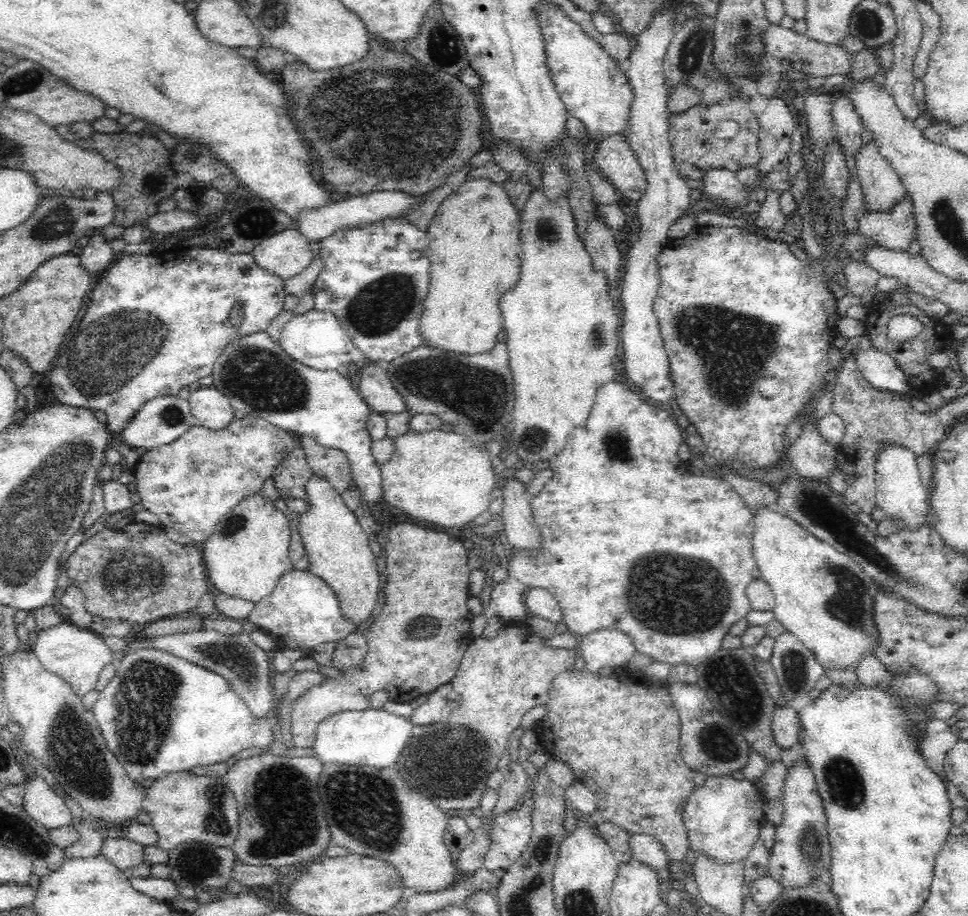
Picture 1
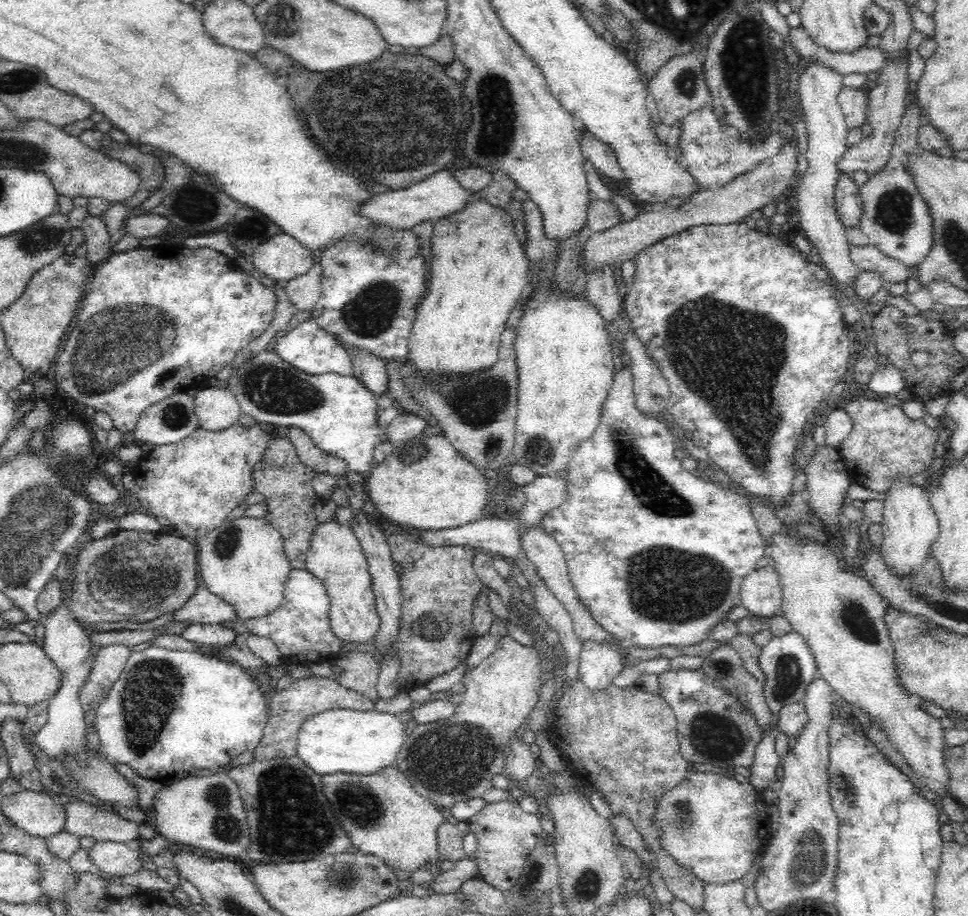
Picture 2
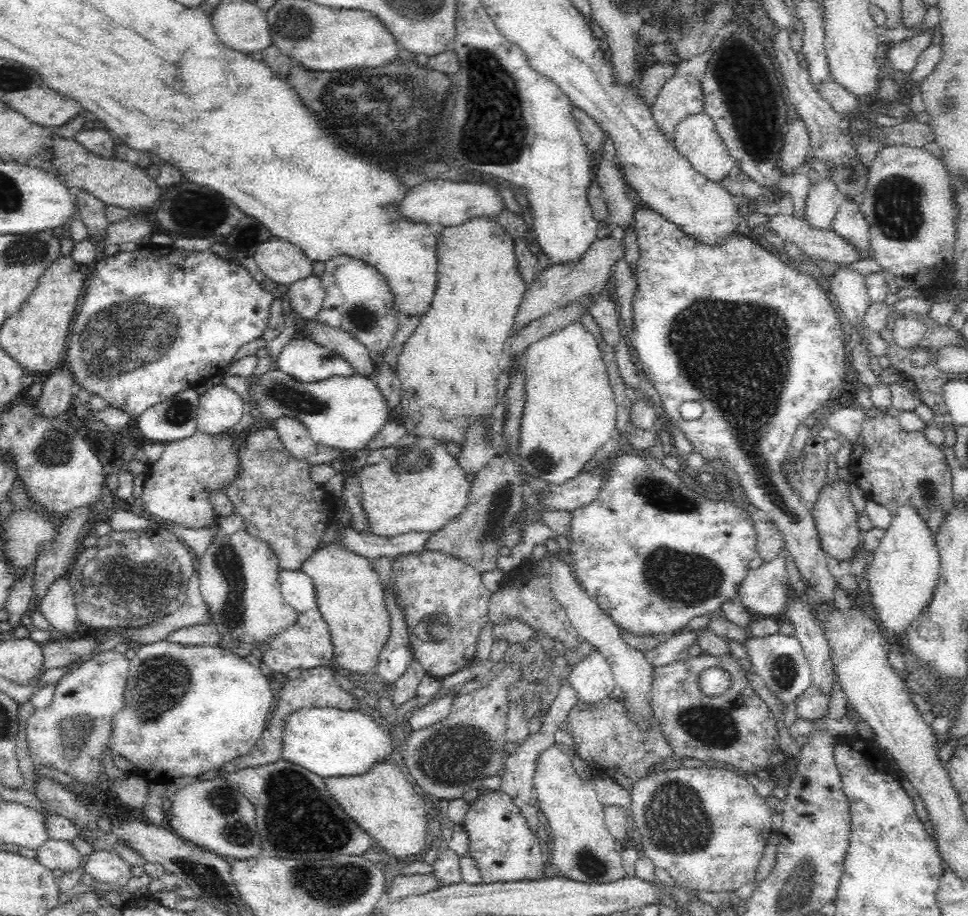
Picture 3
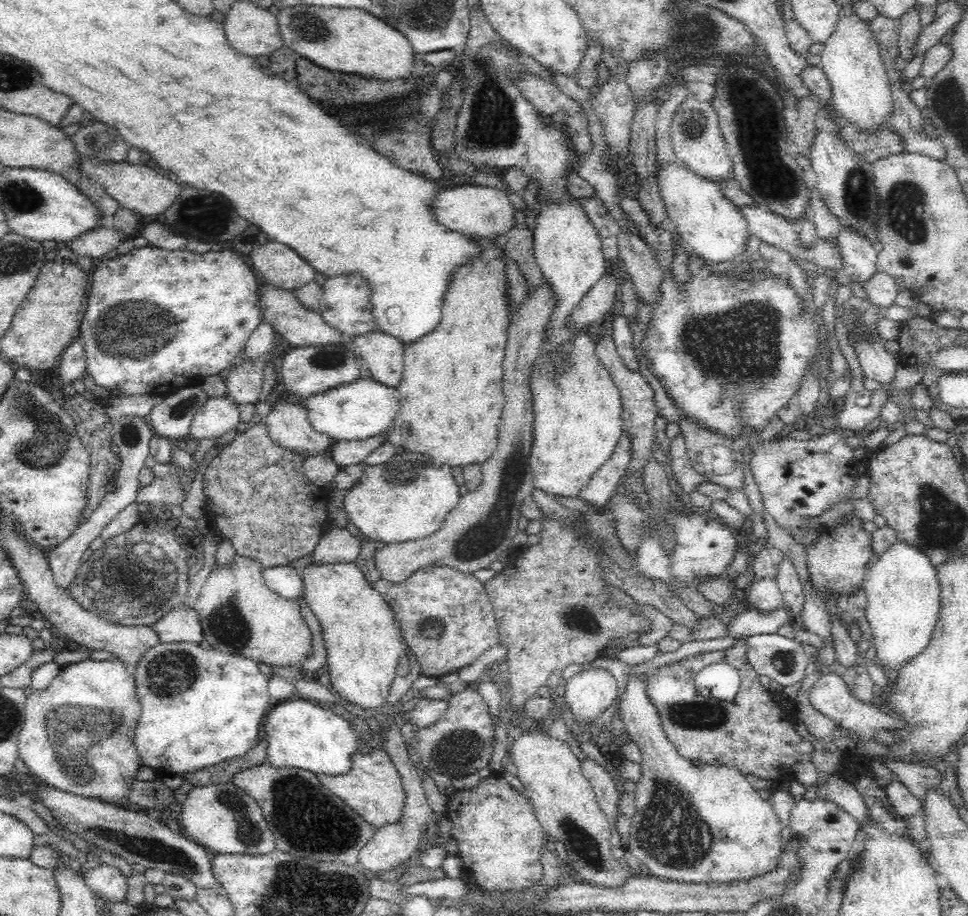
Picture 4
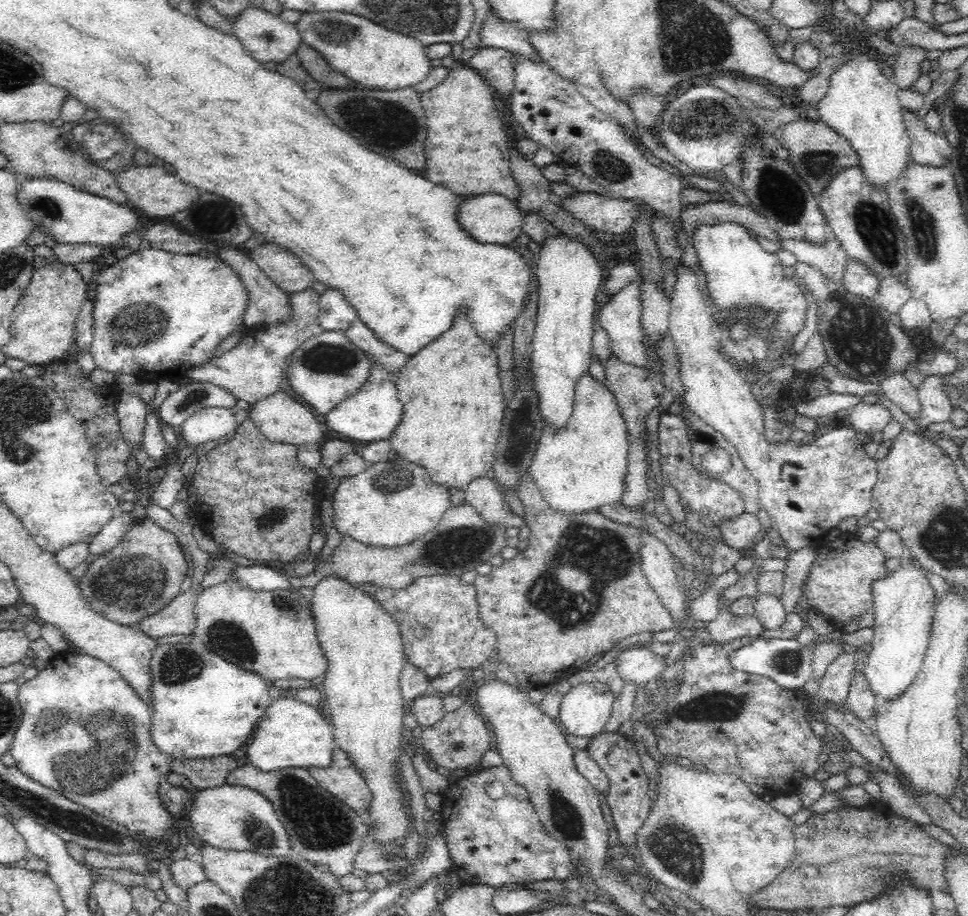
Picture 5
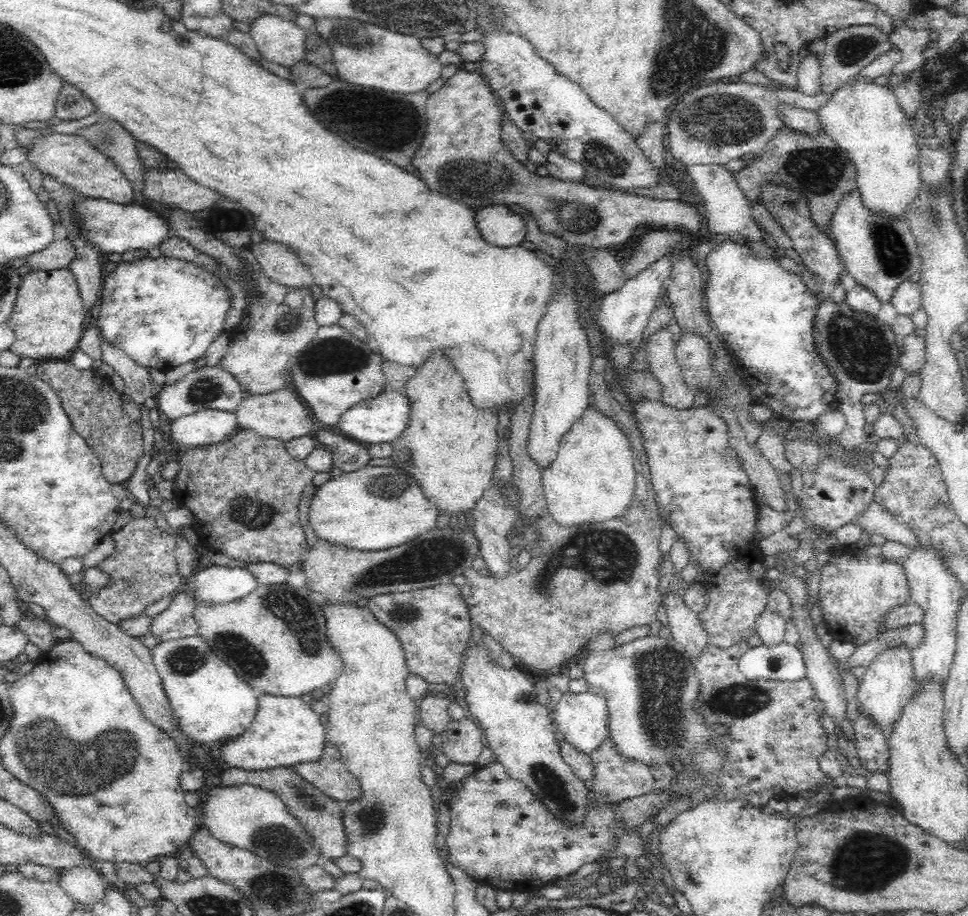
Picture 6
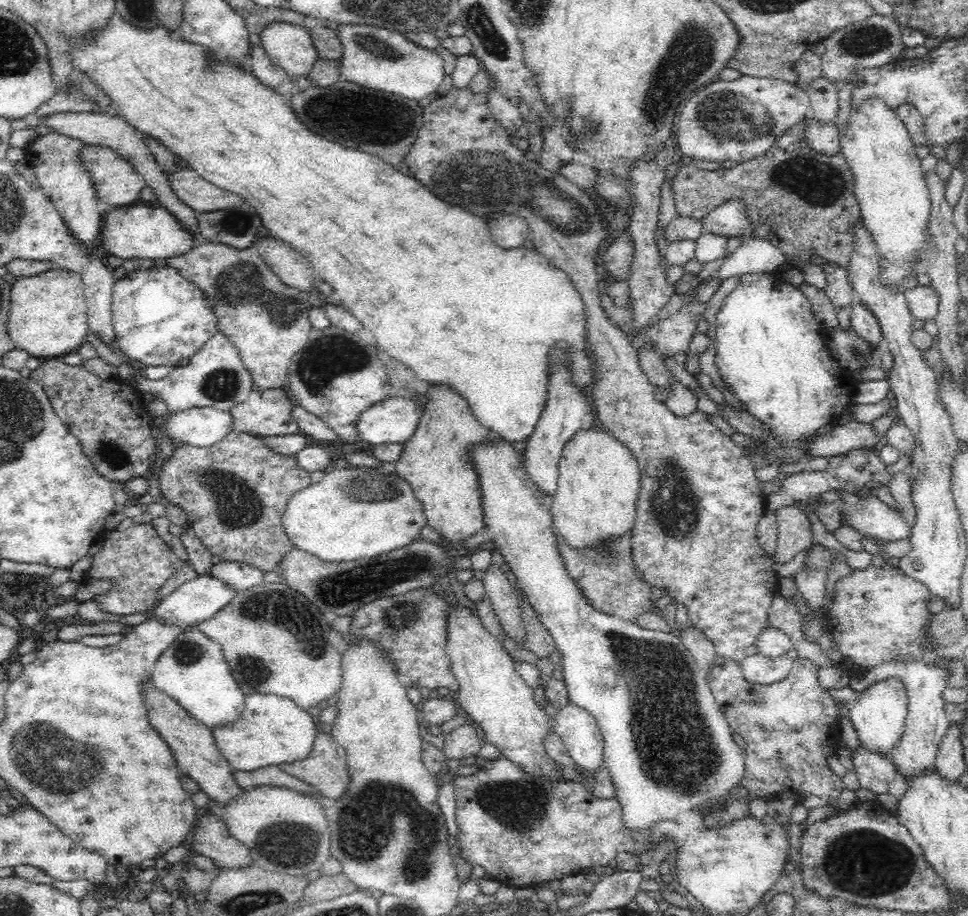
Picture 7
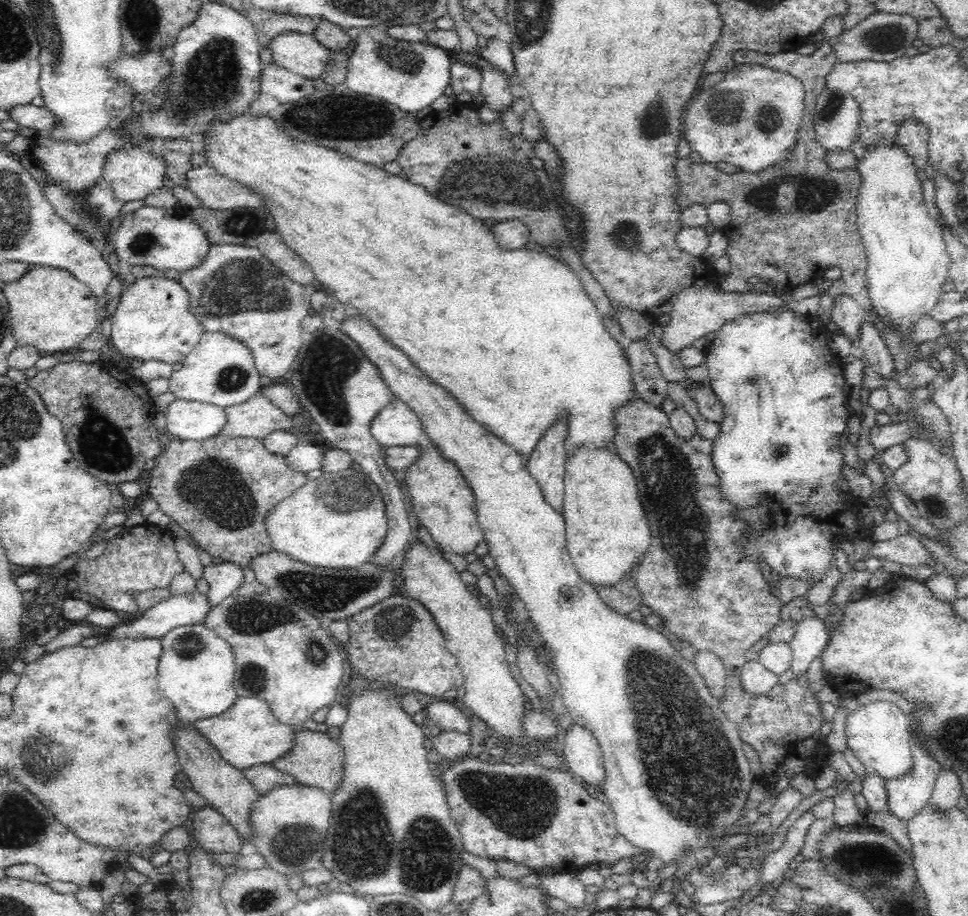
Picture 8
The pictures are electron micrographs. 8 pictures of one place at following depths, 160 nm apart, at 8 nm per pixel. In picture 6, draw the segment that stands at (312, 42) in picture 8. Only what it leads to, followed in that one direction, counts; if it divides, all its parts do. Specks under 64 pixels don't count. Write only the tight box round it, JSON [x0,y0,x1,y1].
[249,14,308,68]

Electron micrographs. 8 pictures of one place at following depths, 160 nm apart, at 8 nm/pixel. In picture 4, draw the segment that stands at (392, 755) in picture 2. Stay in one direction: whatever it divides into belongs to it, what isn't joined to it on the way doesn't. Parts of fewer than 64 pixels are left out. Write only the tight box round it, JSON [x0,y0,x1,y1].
[263,698,362,776]

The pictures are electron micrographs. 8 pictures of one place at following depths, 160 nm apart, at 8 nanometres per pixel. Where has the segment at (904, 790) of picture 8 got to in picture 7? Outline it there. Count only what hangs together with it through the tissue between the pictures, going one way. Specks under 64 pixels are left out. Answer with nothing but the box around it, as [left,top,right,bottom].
[849,662,948,785]

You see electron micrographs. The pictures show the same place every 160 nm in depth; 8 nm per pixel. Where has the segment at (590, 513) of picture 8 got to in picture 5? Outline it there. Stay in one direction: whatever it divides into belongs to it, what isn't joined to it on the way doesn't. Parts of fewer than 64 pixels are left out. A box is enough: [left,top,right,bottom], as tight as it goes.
[529,374,629,516]

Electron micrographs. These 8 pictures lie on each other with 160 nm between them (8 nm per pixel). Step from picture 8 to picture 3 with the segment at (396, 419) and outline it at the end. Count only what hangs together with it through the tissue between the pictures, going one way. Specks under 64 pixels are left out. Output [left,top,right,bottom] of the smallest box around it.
[250,368,389,453]

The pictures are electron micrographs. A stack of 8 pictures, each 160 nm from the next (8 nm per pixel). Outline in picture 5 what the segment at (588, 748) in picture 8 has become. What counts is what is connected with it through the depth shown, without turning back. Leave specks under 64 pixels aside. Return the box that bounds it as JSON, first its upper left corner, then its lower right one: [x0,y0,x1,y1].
[558,679,615,738]

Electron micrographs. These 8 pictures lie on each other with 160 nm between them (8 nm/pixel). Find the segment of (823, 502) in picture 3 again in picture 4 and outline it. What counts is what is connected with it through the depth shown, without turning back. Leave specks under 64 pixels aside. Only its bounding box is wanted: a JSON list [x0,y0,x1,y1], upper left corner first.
[805,517,875,604]

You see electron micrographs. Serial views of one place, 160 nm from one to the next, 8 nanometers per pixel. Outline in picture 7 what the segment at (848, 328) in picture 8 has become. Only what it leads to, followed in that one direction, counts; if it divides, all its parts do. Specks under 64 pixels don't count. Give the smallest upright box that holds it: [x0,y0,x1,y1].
[820,261,856,311]

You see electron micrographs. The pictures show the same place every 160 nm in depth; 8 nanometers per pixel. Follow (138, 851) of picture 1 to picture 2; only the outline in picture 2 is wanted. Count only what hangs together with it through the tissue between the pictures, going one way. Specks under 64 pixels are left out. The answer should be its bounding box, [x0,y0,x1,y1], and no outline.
[88,841,141,876]

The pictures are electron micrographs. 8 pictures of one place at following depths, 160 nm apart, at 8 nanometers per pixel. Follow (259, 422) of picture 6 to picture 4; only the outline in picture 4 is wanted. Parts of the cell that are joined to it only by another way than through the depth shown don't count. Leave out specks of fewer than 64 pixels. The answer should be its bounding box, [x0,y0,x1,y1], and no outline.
[264,400,333,457]

